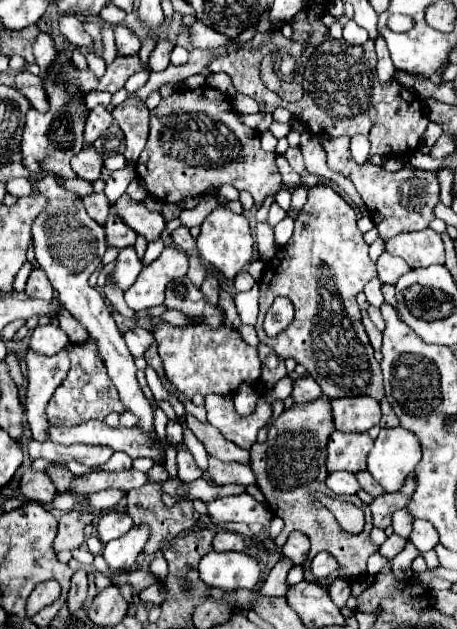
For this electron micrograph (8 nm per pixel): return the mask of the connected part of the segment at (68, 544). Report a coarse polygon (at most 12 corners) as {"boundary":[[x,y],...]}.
{"boundary":[[91,511],[61,515],[53,541],[55,551],[77,549],[85,541],[83,527]]}

